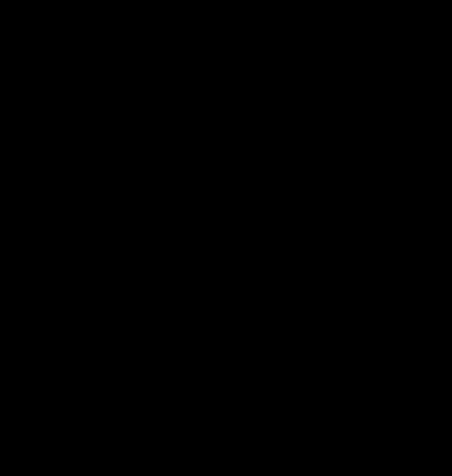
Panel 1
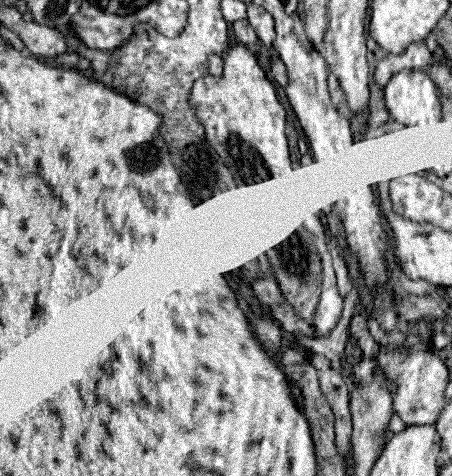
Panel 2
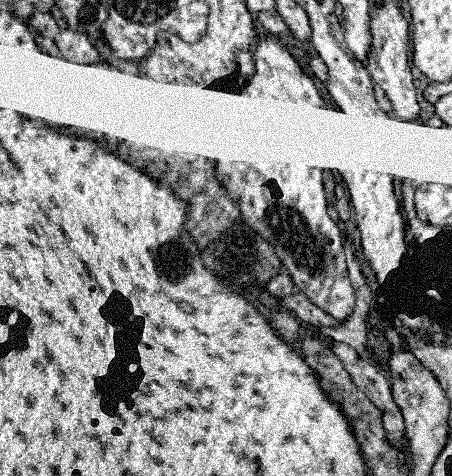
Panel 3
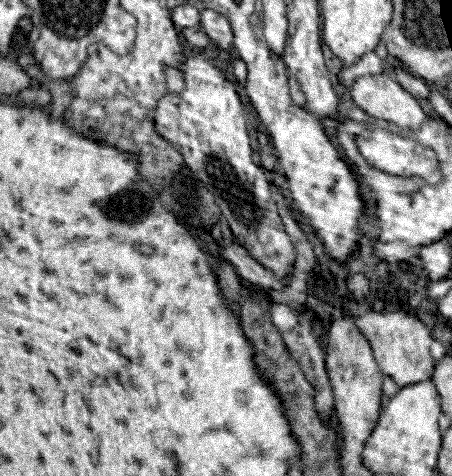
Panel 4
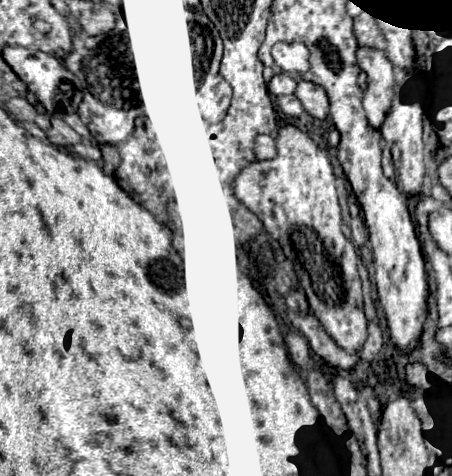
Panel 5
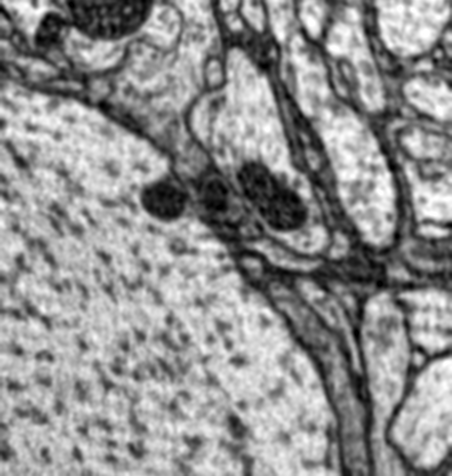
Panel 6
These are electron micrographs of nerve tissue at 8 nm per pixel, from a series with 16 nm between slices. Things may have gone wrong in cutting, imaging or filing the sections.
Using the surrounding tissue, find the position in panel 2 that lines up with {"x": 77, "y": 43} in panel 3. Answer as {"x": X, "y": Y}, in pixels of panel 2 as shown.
{"x": 42, "y": 36}

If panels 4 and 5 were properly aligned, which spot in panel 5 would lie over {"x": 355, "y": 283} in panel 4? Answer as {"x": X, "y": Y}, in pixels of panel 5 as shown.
{"x": 414, "y": 368}

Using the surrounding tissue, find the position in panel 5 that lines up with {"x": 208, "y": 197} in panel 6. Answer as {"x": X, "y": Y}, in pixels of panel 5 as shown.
{"x": 258, "y": 261}

